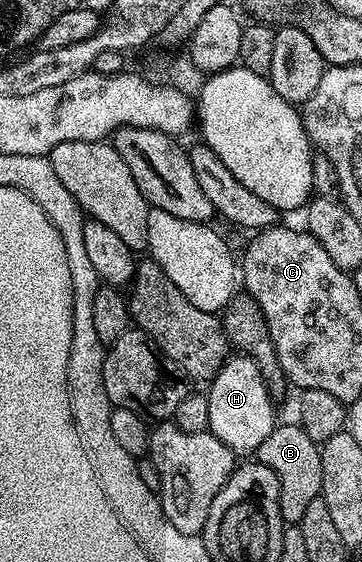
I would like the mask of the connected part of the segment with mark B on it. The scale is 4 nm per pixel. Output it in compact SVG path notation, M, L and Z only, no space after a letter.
M300 424L274 426L271 436L259 444L255 451L256 461L261 462L279 480L279 508L281 509L281 521L286 524L299 524L303 520L303 512L311 505L311 500L321 496L323 484L323 460L321 459L321 447Z

